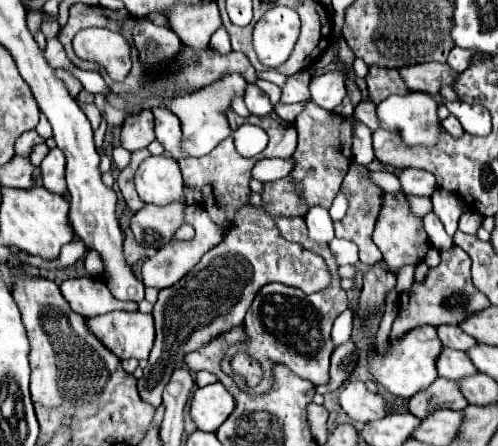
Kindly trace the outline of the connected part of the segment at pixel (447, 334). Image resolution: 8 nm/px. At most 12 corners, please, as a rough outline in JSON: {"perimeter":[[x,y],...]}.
{"perimeter":[[442,324],[438,336],[444,346],[466,352],[476,344],[460,326]]}

